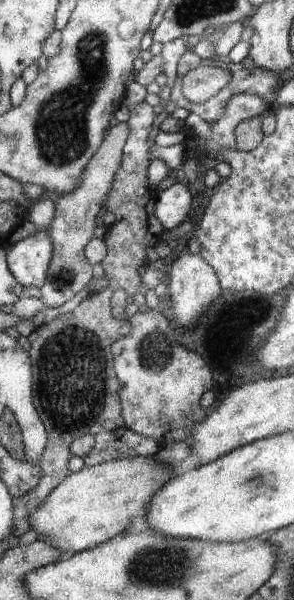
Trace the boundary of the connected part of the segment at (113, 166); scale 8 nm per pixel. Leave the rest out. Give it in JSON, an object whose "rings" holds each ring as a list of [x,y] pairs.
{"rings":[[[114,122],[107,132],[104,143],[85,167],[78,187],[72,193],[50,197],[53,199],[55,209],[55,217],[50,230],[52,243],[54,243],[54,255],[46,281],[40,287],[42,293],[40,299],[48,307],[60,307],[72,300],[93,278],[93,266],[86,259],[84,249],[88,241],[93,239],[96,217],[104,208],[106,195],[110,193],[112,181],[120,169],[124,145],[129,133],[129,126],[126,122]]]}

